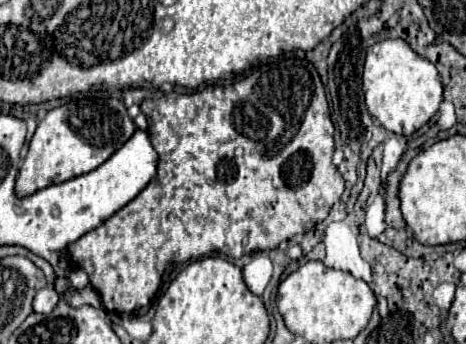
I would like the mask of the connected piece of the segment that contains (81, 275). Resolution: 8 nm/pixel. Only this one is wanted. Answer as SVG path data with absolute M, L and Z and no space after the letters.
M71 270L69 280L71 280L73 290L81 290L81 288L85 288L89 284L89 278L87 278L87 274L83 270Z

